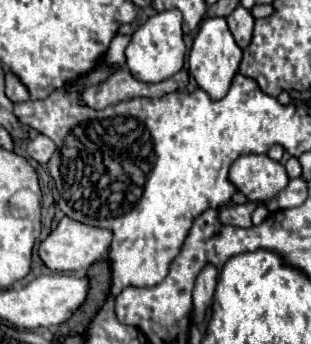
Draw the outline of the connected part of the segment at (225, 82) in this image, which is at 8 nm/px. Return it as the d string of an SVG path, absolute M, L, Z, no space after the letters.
M213 16L213 18L205 18L193 38L193 46L189 52L189 72L191 76L197 80L197 84L213 98L219 100L227 94L231 80L235 76L235 72L239 70L239 62L241 62L241 48L237 46L237 42L233 40L233 34L229 32L227 20L221 16Z

